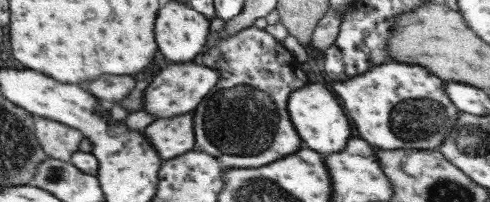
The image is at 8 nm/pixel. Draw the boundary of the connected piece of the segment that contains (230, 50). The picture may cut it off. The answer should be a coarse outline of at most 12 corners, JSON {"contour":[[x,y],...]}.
{"contour":[[256,25],[197,61],[219,84],[192,113],[224,169],[304,147],[288,111],[312,84]]}

